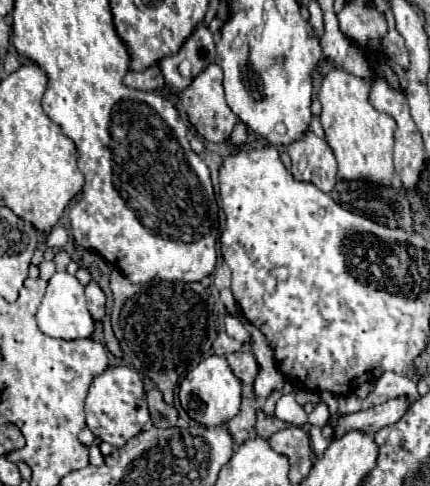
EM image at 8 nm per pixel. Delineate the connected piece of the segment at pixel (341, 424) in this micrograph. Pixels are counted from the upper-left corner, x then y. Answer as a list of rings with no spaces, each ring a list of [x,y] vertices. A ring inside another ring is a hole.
[[[322,391],[320,395],[322,395],[322,401],[328,403],[328,407],[330,407],[330,421],[332,421],[332,427],[336,429],[336,437],[342,437],[344,433],[348,433],[352,429],[374,435],[378,429],[396,423],[412,405],[410,399],[398,397],[398,399],[388,399],[386,403],[370,407],[366,411],[358,411],[358,413],[340,417],[336,413],[336,397],[330,391]]]

